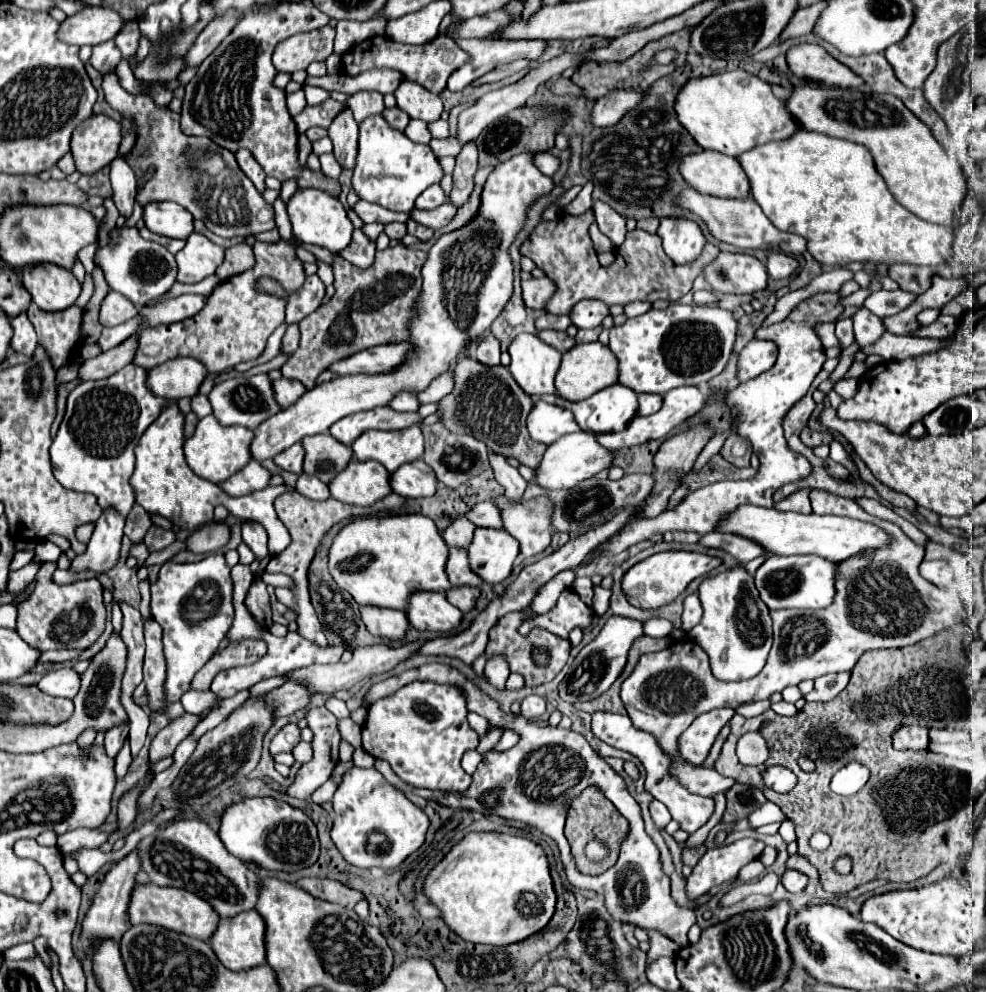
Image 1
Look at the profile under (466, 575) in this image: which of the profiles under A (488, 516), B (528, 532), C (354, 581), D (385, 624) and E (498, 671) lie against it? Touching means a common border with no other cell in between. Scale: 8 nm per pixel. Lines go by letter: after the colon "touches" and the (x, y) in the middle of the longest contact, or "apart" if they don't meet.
A: apart
B: apart
C: touches (445, 568)
D: apart
E: apart

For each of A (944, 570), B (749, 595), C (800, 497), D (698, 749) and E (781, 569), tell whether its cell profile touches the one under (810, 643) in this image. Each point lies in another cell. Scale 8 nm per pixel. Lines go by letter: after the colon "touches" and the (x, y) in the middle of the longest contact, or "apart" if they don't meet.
A: touches (925, 577)
B: touches (741, 679)
C: touches (809, 501)
D: touches (688, 726)
E: touches (813, 608)

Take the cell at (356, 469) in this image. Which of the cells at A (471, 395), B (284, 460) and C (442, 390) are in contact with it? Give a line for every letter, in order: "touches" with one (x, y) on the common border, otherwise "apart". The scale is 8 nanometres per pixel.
A: apart
B: apart
C: apart

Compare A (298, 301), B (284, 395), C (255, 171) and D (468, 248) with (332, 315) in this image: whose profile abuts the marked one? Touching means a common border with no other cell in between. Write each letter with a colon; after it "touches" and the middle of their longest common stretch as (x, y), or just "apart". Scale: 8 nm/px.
A: touches (308, 314)
B: touches (297, 379)
C: apart
D: touches (415, 297)

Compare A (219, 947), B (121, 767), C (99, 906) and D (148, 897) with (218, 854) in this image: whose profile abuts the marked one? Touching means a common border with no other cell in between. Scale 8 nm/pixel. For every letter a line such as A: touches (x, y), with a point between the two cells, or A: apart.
A: touches (237, 913)
B: apart
C: touches (140, 858)
D: touches (190, 891)

